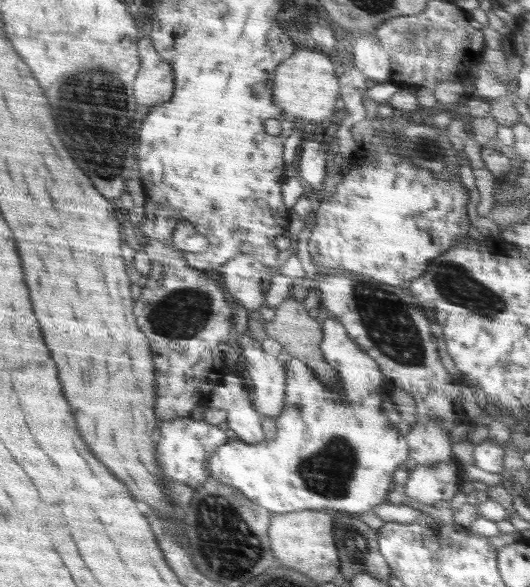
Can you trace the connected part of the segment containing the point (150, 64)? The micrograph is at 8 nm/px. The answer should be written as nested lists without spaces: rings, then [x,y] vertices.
[[[150,38],[140,39],[137,50],[141,64],[133,83],[134,101],[152,109],[172,97],[174,72],[172,66],[160,58]]]

